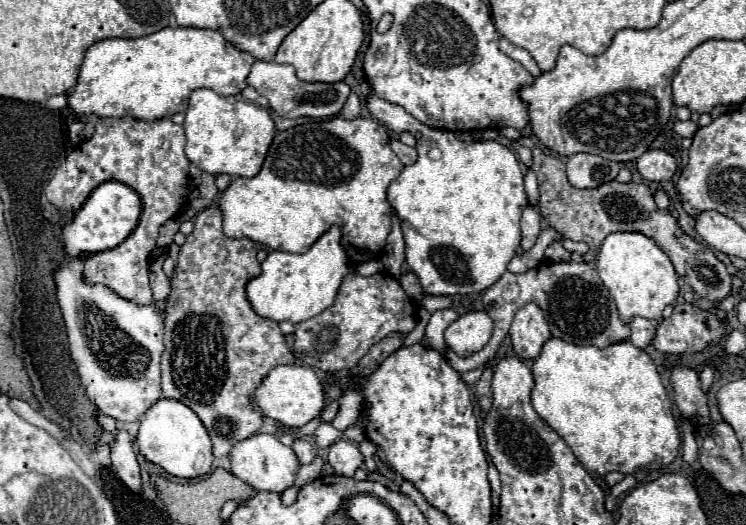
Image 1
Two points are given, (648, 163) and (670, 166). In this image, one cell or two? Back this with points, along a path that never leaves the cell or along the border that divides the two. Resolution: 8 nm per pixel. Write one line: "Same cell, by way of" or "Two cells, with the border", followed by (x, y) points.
Same cell, by way of (667, 158)

